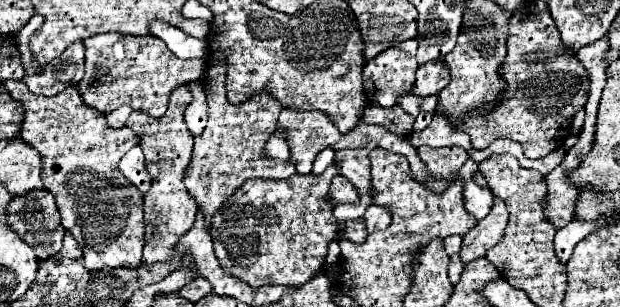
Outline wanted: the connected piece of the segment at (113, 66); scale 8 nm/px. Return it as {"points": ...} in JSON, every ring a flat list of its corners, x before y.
{"points":[[104,33,88,37,84,41,84,47,86,75,76,87,82,101,100,113,114,111,120,105,130,105,132,109,146,111,150,117,160,117,168,107,170,91,186,85,188,81,198,81,206,65,202,59,178,59,164,45,164,41,156,37]]}

